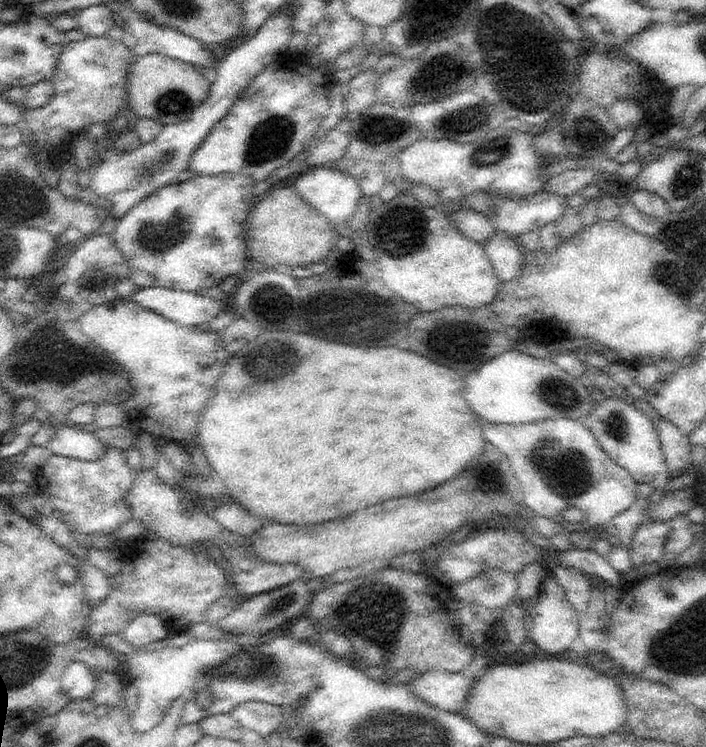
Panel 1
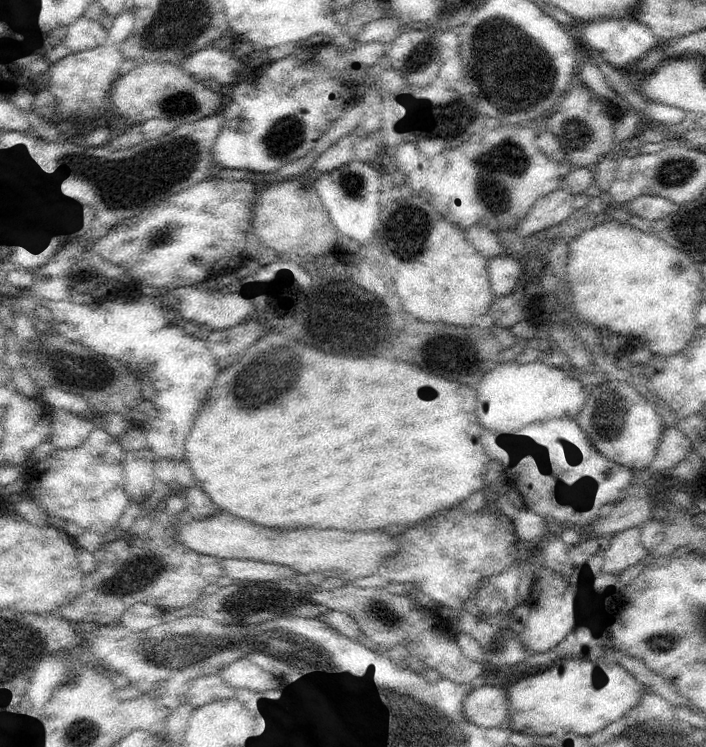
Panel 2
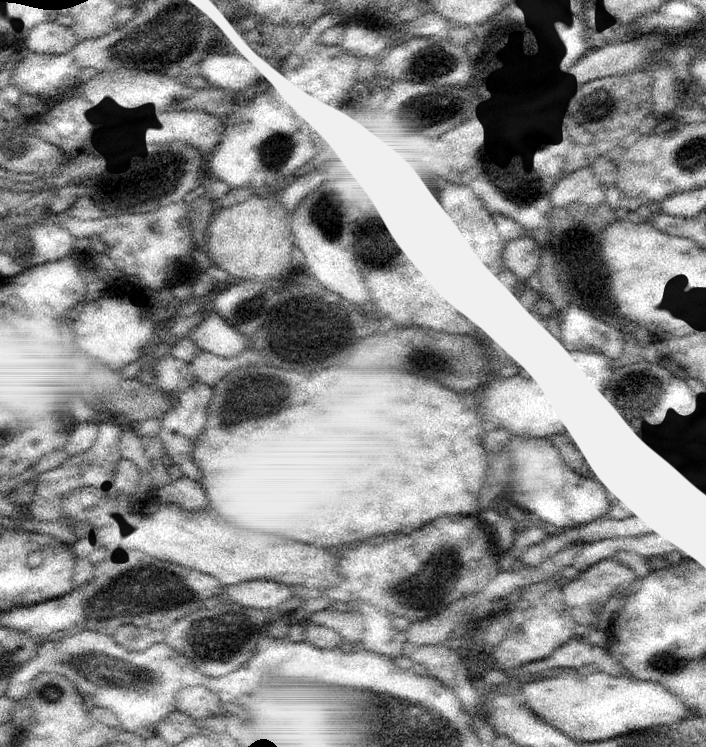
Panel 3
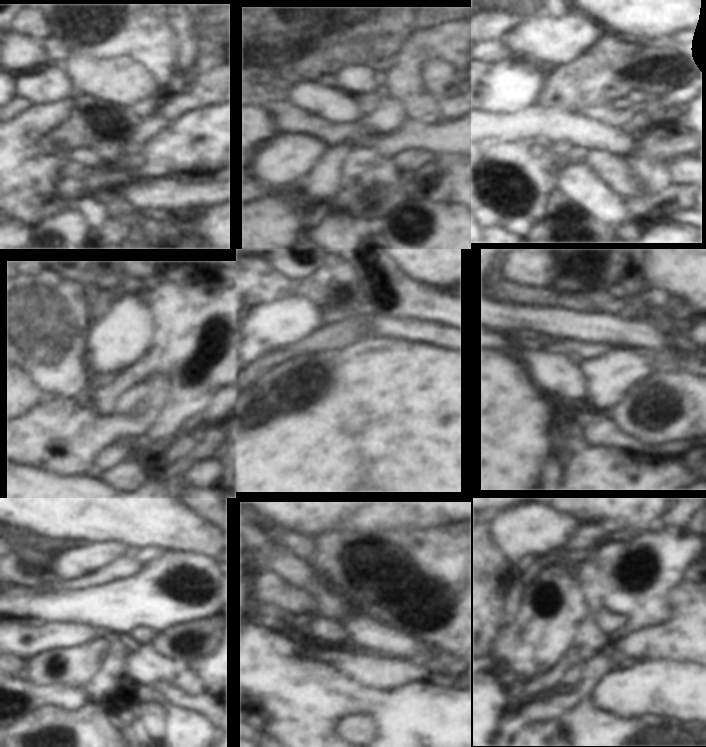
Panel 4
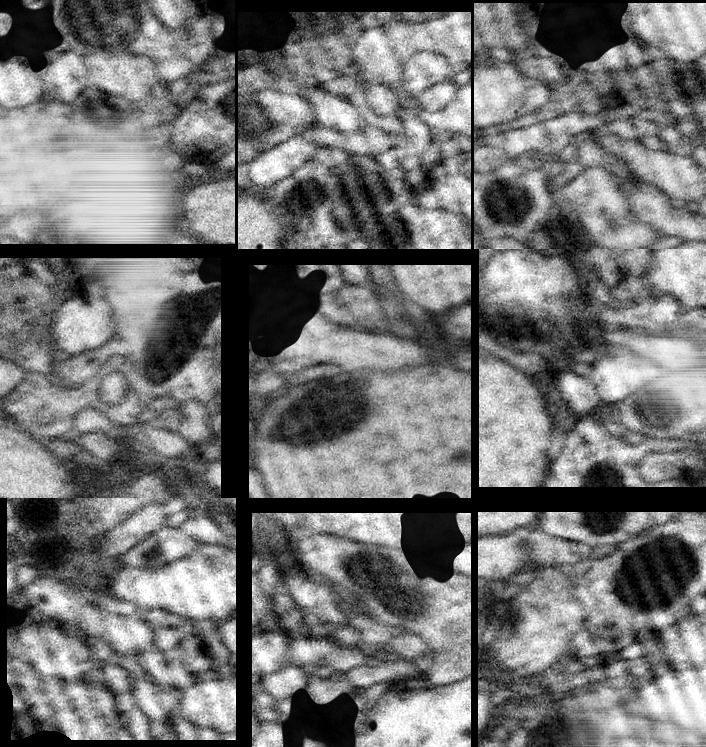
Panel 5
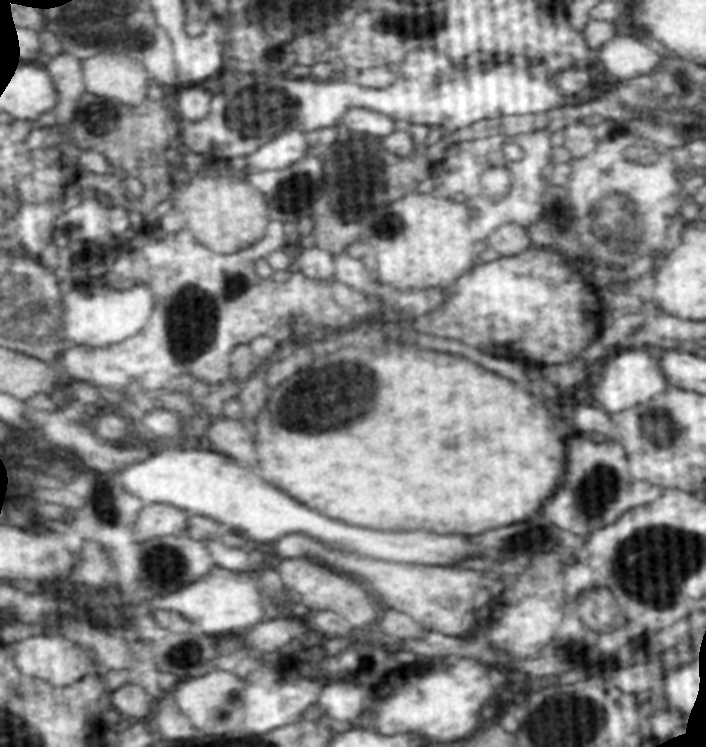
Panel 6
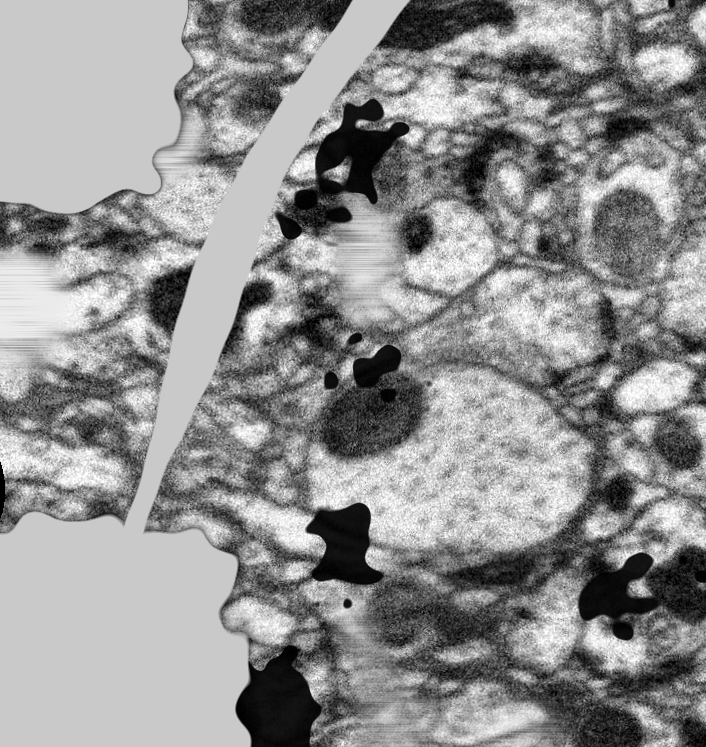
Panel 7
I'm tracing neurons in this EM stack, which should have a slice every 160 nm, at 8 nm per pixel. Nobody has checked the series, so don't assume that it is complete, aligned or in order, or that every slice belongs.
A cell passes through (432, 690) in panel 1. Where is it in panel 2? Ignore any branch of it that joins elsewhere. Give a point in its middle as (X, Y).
(490, 708)

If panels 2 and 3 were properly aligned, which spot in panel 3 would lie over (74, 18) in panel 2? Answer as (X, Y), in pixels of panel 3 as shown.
(50, 20)

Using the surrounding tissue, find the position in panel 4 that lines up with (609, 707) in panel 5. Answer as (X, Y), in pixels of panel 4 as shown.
(605, 698)

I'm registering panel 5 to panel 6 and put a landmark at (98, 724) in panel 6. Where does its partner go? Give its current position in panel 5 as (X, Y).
(105, 716)

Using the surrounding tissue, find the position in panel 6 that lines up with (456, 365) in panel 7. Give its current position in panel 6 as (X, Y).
(430, 354)

